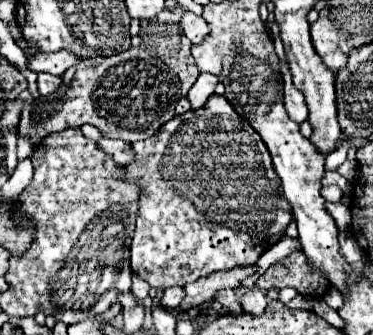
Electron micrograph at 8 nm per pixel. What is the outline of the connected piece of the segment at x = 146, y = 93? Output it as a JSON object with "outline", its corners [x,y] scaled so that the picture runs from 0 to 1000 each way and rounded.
{"outline":[[[349,140],[343,152],[295,170],[214,182],[177,206],[166,260],[145,290],[107,290],[64,319],[64,355],[54,343],[48,367],[48,475],[80,469],[97,433],[129,403],[231,367],[263,379],[290,415],[327,415],[338,427],[386,421],[472,343],[466,325],[477,301],[477,224],[381,140]]]}

